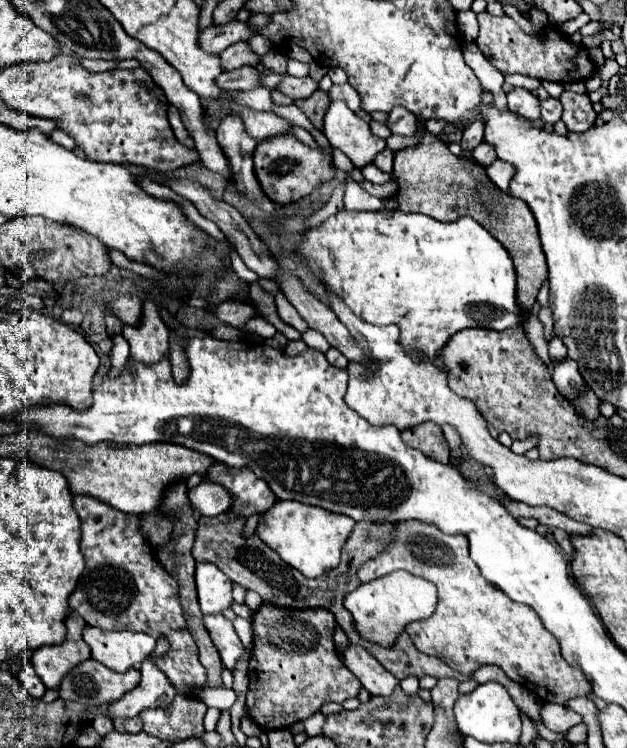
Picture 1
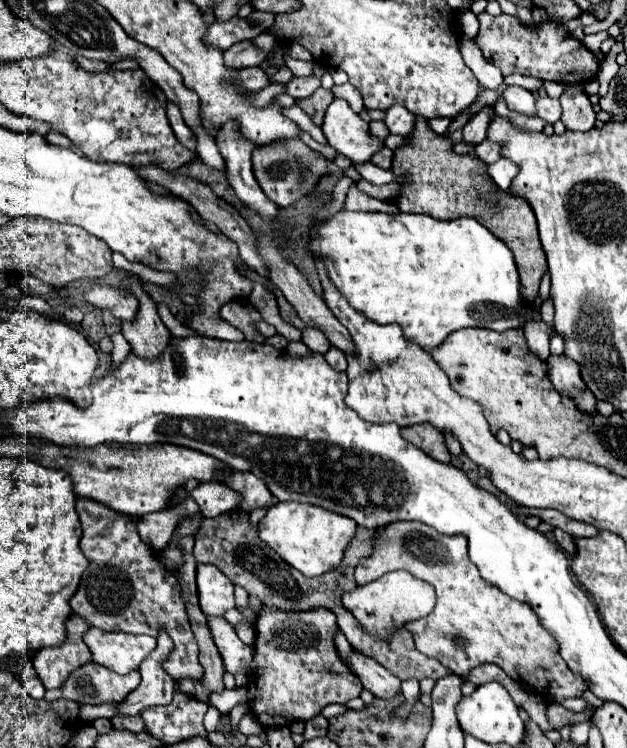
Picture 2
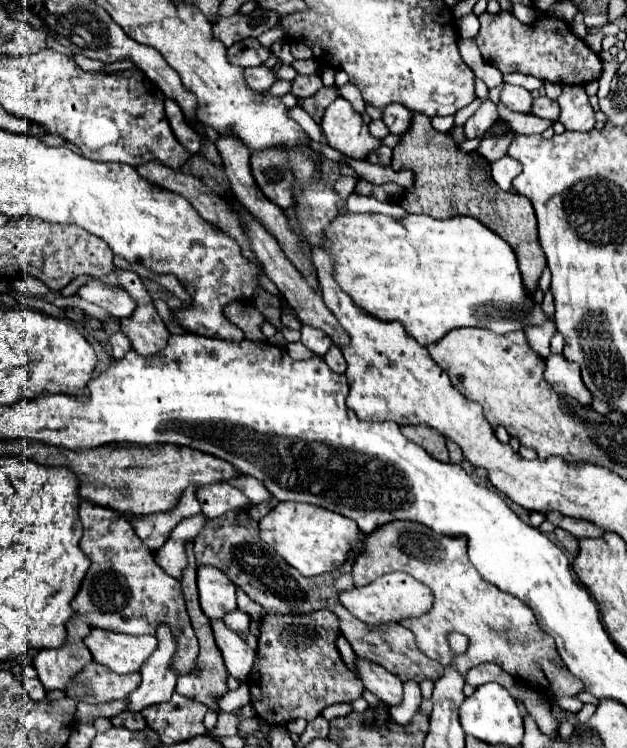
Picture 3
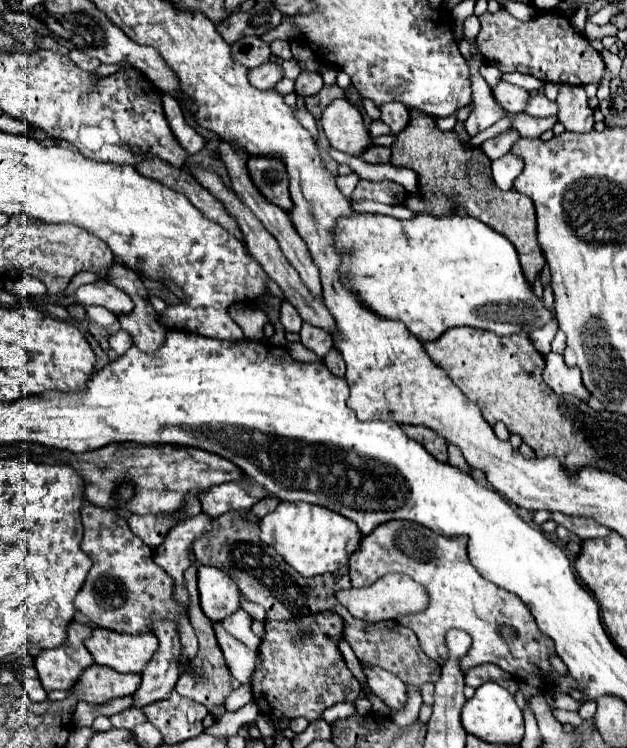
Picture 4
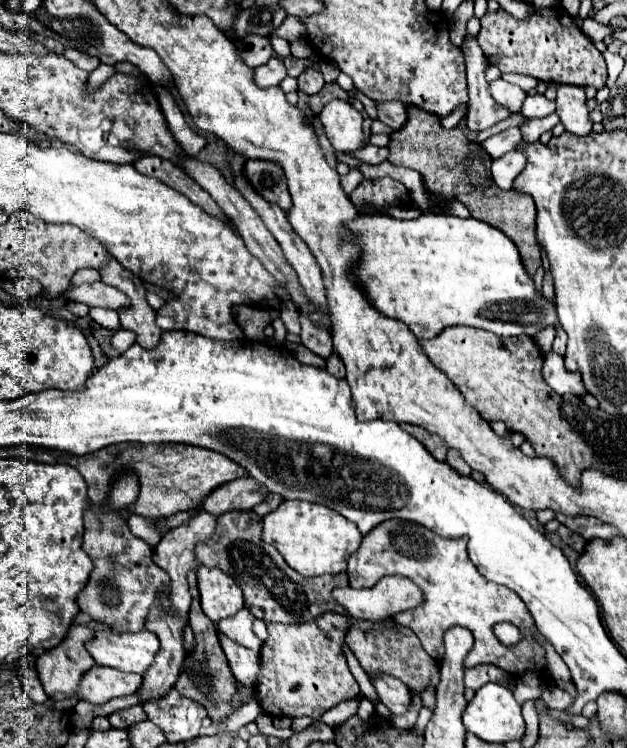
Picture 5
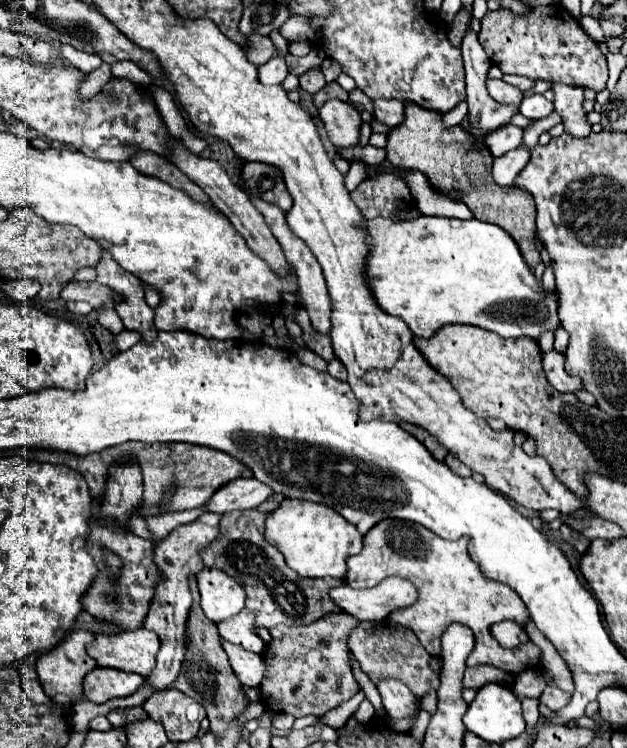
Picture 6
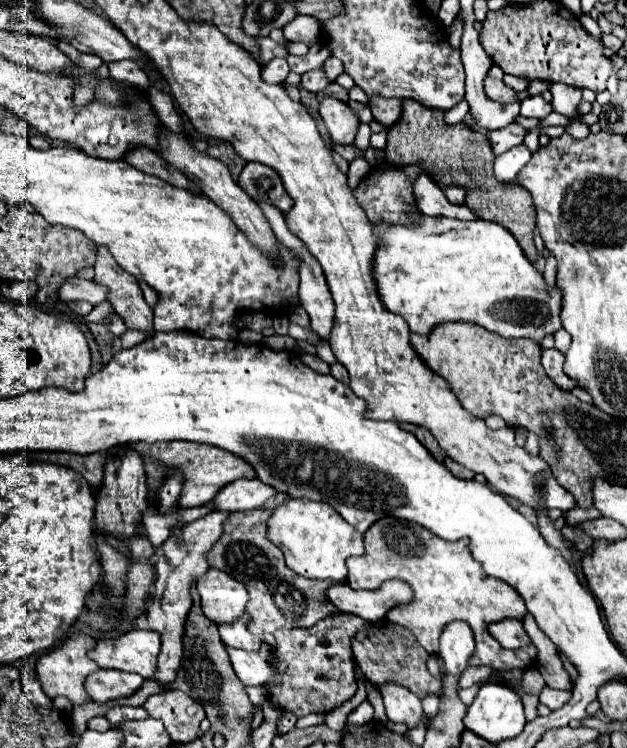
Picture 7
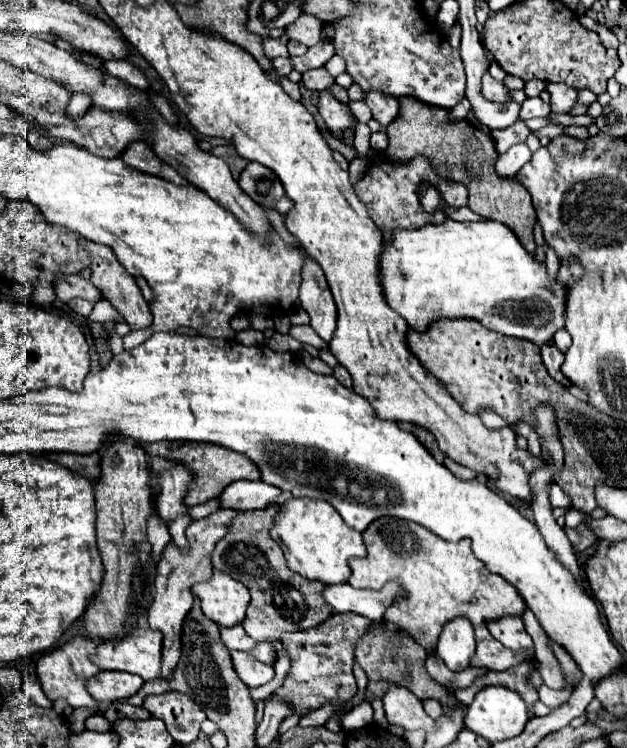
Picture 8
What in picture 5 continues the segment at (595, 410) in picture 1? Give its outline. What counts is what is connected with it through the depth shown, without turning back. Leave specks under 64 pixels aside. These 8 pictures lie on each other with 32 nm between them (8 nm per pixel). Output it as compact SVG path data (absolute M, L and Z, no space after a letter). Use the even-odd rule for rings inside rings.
M550 352L544 358L544 380L554 392L576 394L576 396L586 394L586 388L580 380L580 374L568 372L566 366L564 366L564 358L556 352Z

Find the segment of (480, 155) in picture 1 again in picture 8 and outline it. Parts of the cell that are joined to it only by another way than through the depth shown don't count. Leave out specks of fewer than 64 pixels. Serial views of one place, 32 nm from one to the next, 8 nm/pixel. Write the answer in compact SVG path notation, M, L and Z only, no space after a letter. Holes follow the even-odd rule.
M518 120L516 124L512 124L512 126L504 128L504 130L492 130L492 132L490 132L490 136L492 136L494 144L496 144L496 152L498 152L498 154L506 152L506 150L508 150L510 146L514 146L514 144L524 142L528 134L530 134L530 130L526 128L526 124L524 124L522 120Z

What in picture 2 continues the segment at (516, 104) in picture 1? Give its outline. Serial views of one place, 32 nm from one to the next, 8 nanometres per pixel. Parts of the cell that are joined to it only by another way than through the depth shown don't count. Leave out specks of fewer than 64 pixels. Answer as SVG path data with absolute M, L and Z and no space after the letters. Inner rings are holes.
M508 86L504 90L504 98L512 112L518 112L524 116L536 116L536 98L532 92L518 86Z

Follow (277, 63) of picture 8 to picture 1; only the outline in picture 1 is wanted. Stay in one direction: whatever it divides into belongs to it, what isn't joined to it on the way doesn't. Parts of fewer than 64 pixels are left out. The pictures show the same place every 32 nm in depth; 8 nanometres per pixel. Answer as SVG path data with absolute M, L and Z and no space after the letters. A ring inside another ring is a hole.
M244 66L240 70L224 72L224 76L216 80L216 84L220 84L220 88L224 90L250 90L250 88L258 88L258 78L252 66Z

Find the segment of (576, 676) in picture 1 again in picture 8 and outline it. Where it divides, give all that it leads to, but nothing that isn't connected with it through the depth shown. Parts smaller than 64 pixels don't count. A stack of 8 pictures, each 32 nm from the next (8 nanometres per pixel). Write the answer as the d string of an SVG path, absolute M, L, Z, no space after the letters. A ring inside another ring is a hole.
M392 516L374 520L362 536L368 554L366 558L350 560L352 576L348 584L354 588L382 588L386 582L396 580L408 592L408 598L396 600L392 608L386 610L386 622L408 630L418 644L422 644L428 652L434 652L442 626L454 618L464 616L472 622L476 632L476 654L470 660L470 666L508 670L516 664L524 664L524 660L534 660L534 650L512 652L490 636L486 628L490 620L504 616L522 616L526 604L514 586L510 586L504 578L490 574L484 564L476 560L470 548L470 540L452 544L420 524Z

